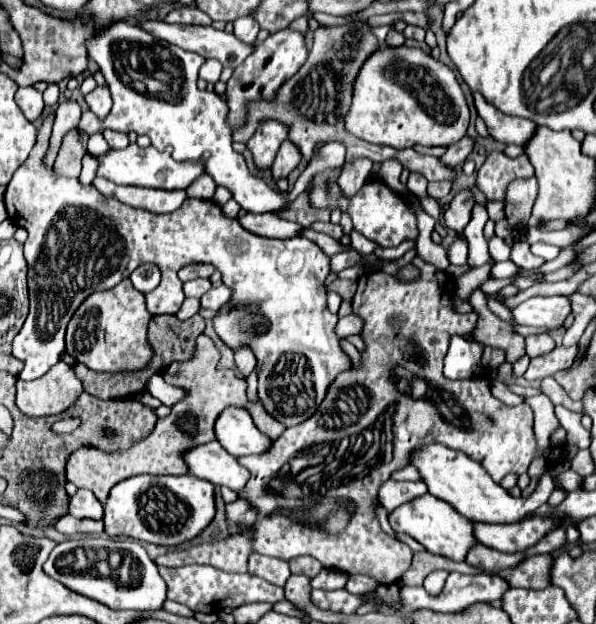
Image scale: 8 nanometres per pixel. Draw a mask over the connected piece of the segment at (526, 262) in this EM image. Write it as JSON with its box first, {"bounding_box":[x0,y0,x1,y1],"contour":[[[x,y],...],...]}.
{"bounding_box":[510,241,542,269],"contour":[[[518,241],[514,247],[512,247],[512,253],[510,253],[510,261],[520,267],[520,269],[536,269],[542,265],[540,257],[532,255],[530,249],[528,249],[528,243],[524,241]]]}

